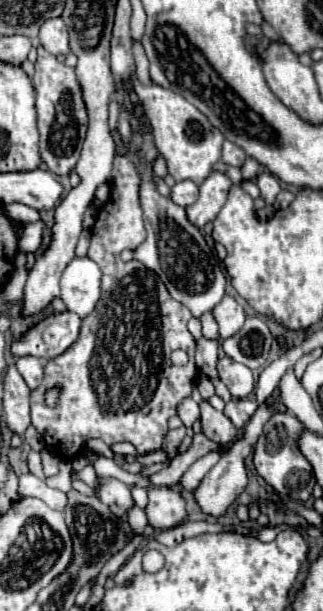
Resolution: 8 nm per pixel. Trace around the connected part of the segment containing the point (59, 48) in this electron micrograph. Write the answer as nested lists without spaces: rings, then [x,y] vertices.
[[[50,18],[42,24],[40,34],[38,34],[40,44],[50,52],[50,54],[68,54],[68,30],[62,18]]]

